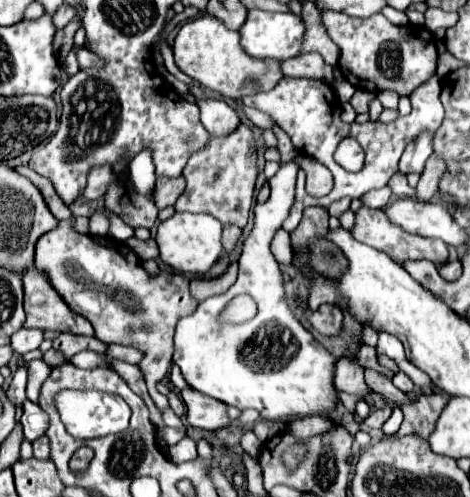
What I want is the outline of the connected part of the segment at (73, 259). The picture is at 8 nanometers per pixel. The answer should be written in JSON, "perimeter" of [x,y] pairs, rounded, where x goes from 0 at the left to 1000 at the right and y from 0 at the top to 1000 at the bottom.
{"perimeter":[[[128,445],[119,461],[81,481],[77,537],[106,561],[106,573],[132,594],[136,610],[196,650],[204,682],[226,694],[251,690],[302,706],[306,718],[294,738],[328,811],[345,827],[357,815],[357,803],[332,787],[332,775],[366,738],[366,678],[374,650],[417,626],[417,602],[400,586],[400,561],[362,545],[319,557],[302,541],[298,521],[272,505],[260,485],[234,477],[234,485],[221,485],[217,493],[209,477],[157,465],[149,445]]]}

